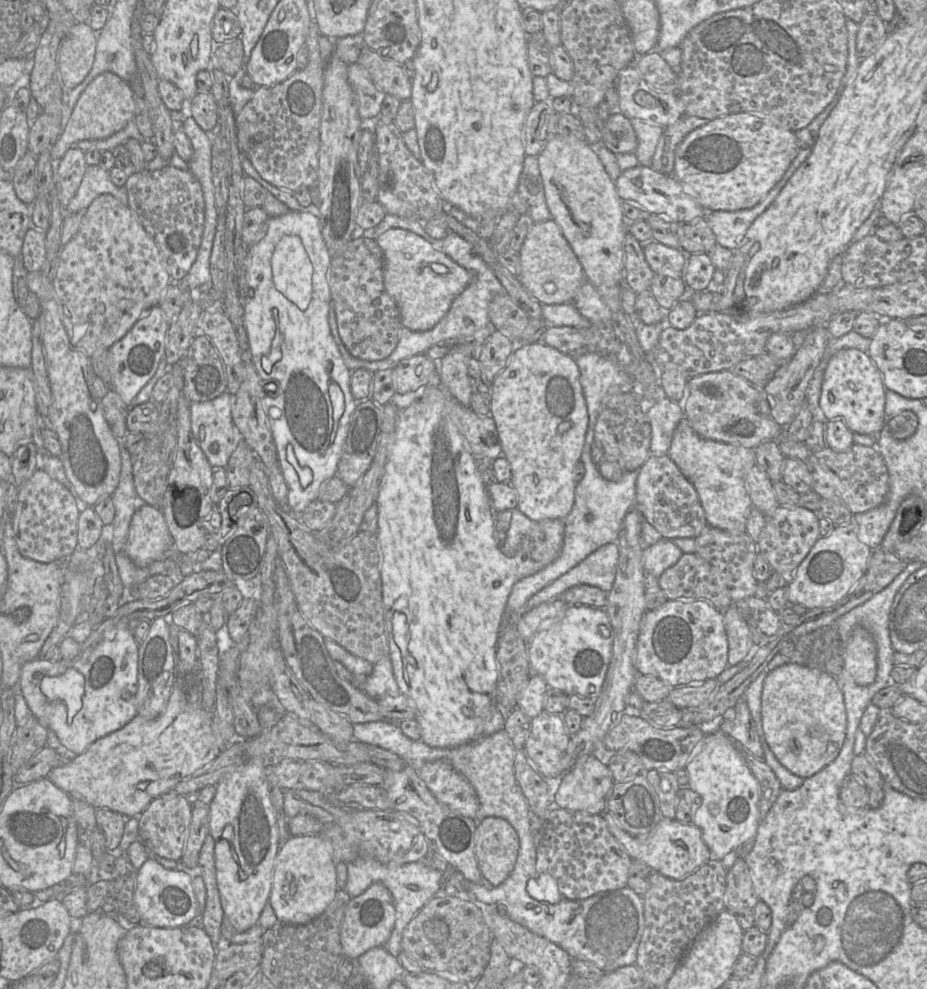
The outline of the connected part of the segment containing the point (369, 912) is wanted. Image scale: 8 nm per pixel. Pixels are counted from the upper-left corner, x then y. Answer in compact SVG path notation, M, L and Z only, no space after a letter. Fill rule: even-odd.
M373 883L362 894L351 898L340 928L340 940L345 958L356 960L369 949L383 946L391 935L395 920L393 899L382 883Z

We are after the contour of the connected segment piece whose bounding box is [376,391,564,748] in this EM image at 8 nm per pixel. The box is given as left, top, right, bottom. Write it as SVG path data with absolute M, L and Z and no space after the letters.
M445 391L445 400L427 402L418 399L407 408L399 411L394 439L382 477L378 497L378 537L382 553L382 601L389 639L389 654L393 671L401 692L407 694L415 703L416 720L422 732L421 740L435 748L453 748L478 739L483 735L483 723L490 706L495 704L495 688L498 678L496 646L503 613L513 585L520 579L532 575L554 562L560 555L564 538L564 521L544 519L533 521L531 528L522 540L519 550L512 557L505 556L494 538L494 511L477 470L475 457L469 451L466 440L450 417L450 396Z

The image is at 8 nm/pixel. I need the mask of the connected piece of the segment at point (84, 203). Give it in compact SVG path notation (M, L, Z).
M88 165L77 192L65 207L65 214L86 211L90 204L102 194L110 194L122 204L128 205L125 186L116 186L110 179L109 171L100 165Z

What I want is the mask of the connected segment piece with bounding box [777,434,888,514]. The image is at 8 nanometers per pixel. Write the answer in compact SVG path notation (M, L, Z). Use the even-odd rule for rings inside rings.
M782 434L777 439L785 457L802 460L812 475L812 490L821 498L840 501L853 514L866 512L881 505L888 492L888 471L877 448L853 444L848 450L835 452L826 446L822 450L811 450L804 442L796 442Z

